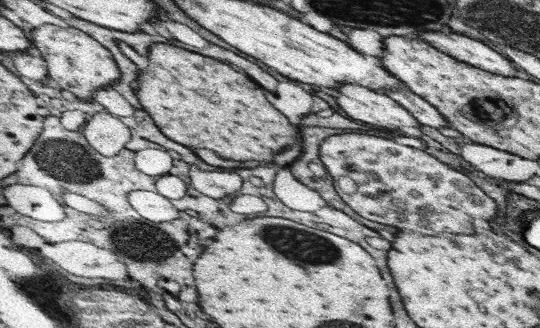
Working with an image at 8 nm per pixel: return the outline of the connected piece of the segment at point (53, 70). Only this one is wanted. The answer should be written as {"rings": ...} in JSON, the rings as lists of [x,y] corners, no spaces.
{"rings":[[[45,24],[28,32],[34,40],[34,46],[46,61],[48,76],[51,82],[63,93],[83,100],[93,100],[96,91],[108,85],[116,84],[122,78],[119,65],[114,62],[113,54],[100,44],[95,37],[74,27],[61,27]]]}

